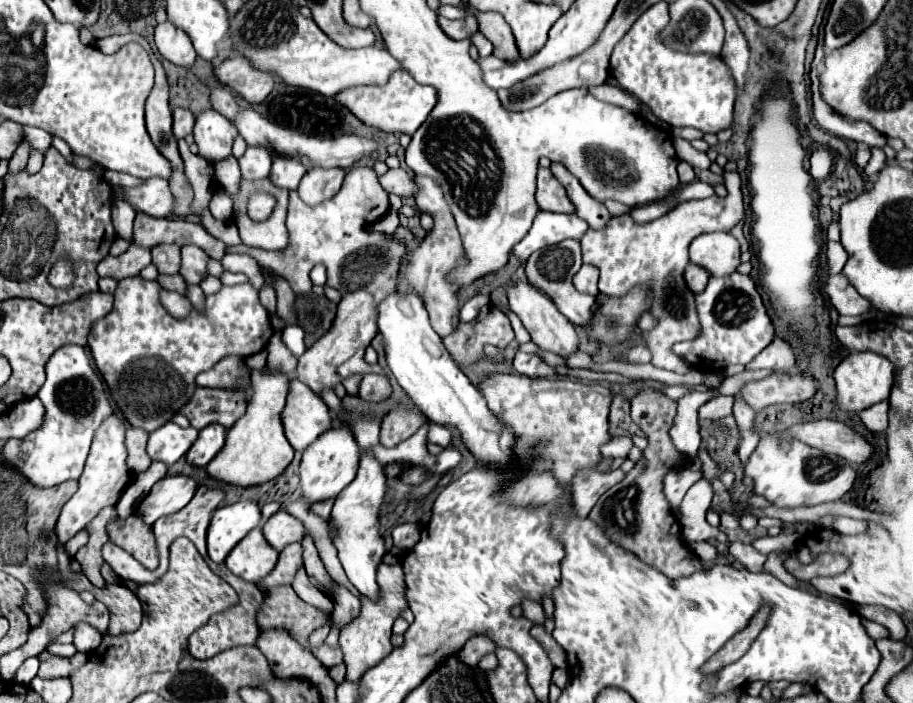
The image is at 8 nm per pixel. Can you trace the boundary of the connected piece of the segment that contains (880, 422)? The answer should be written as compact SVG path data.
M888 402L874 404L860 412L860 420L872 432L884 432L888 428Z

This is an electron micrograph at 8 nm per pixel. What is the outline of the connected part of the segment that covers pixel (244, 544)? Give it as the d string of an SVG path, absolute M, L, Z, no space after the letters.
M254 528L254 532L249 532L238 543L238 548L234 548L228 554L226 568L232 574L256 584L274 570L276 562L278 562L278 550L274 550L266 542L262 528Z

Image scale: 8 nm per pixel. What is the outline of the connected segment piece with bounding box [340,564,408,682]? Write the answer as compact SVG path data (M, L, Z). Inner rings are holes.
M380 564L378 568L378 582L380 582L380 596L378 600L364 598L362 600L362 612L360 618L354 620L354 624L346 626L340 636L340 648L346 662L346 682L358 682L362 674L378 664L384 656L388 656L394 646L390 642L392 638L392 624L394 620L408 608L406 600L406 588L404 588L404 576L402 576L402 564Z

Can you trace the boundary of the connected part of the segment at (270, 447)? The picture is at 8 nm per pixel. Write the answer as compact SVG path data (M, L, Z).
M252 370L252 388L250 388L250 404L246 414L228 430L226 444L214 456L214 460L206 466L206 474L218 482L248 488L266 484L266 480L274 480L278 474L286 470L286 466L294 458L294 450L288 444L280 420L282 404L286 402L288 392L288 376L274 374L270 370L264 374L262 370Z

